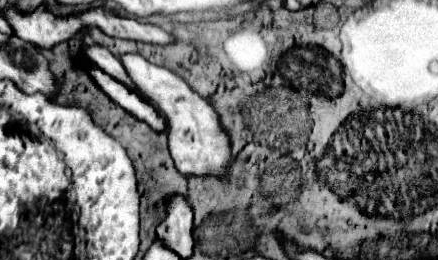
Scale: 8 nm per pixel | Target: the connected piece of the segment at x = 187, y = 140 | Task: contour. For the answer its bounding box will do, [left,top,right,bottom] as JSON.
[121,54,229,176]

